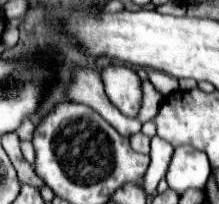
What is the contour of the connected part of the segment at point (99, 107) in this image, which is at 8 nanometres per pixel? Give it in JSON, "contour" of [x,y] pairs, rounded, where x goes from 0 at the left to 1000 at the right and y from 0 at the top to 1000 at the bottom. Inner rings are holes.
{"contour":[[[338,328],[338,348],[329,348],[329,407],[301,436],[301,475],[320,495],[384,505],[384,515],[411,515],[420,534],[438,534],[566,672],[594,672],[603,652],[630,652],[639,623],[648,623],[630,583],[557,564],[539,544],[539,525],[521,525],[493,495],[484,456],[475,456],[475,426],[466,426],[457,358],[438,338],[411,338],[411,328]]]}

